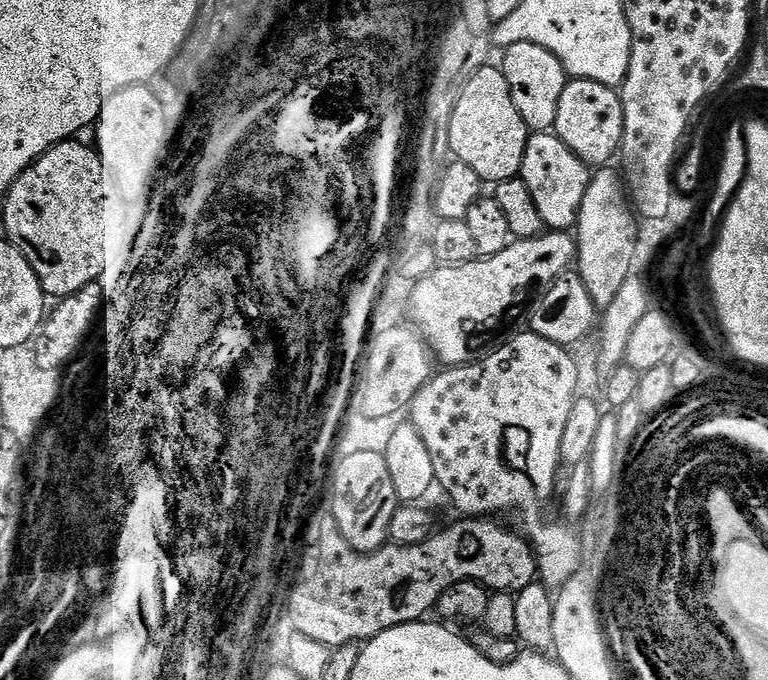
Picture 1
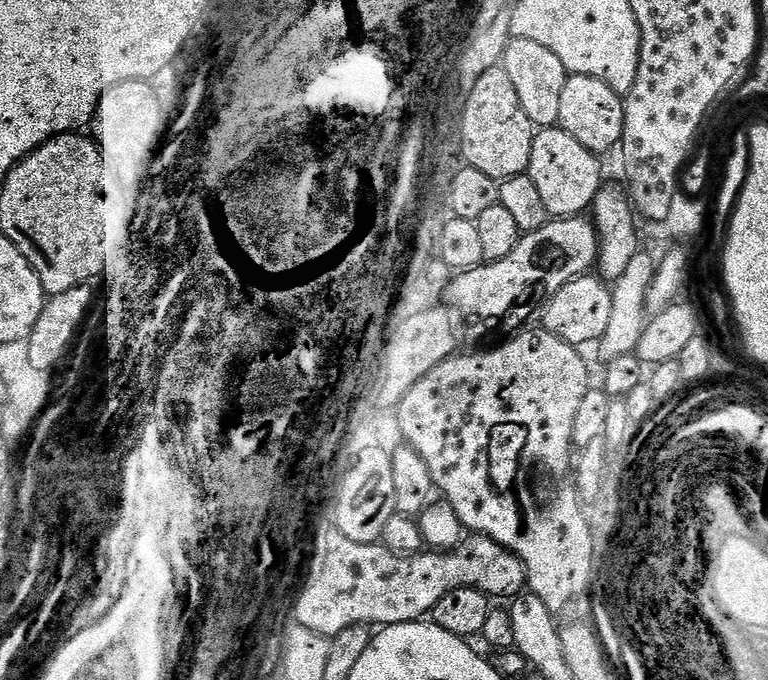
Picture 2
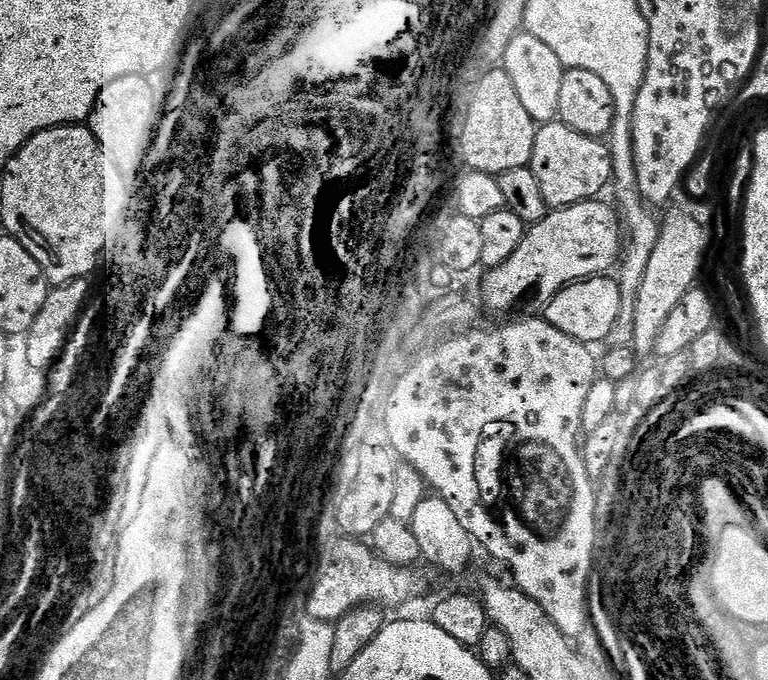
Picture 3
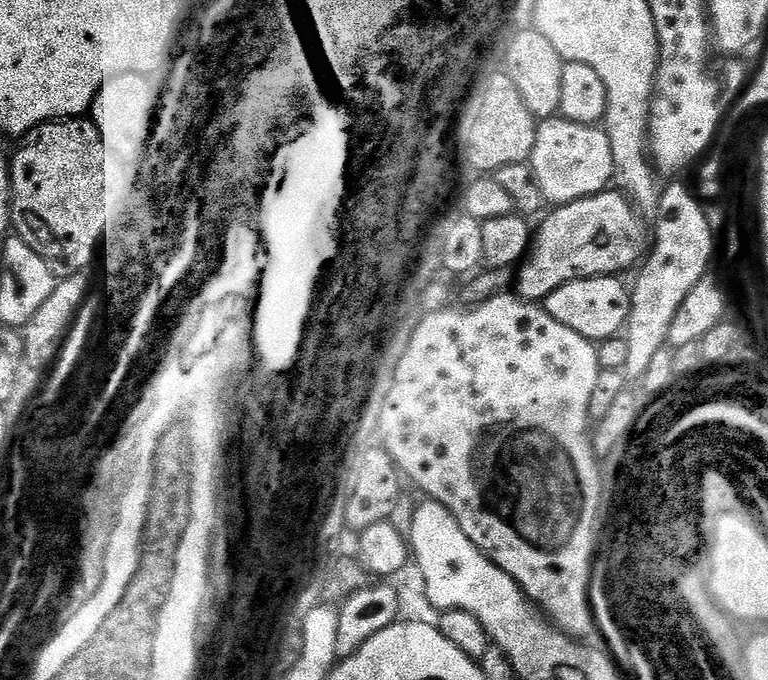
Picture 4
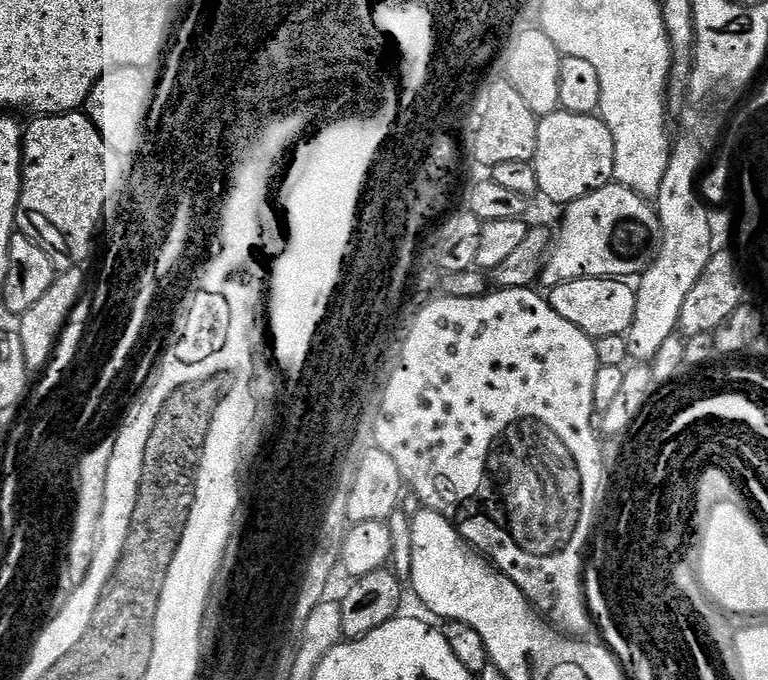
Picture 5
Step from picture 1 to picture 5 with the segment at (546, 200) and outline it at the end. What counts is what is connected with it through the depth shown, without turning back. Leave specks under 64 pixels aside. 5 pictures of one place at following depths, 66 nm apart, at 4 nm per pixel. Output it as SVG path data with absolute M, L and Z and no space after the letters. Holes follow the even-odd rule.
M557 110L539 117L536 125L538 146L530 163L534 166L534 174L538 174L541 197L553 200L559 206L567 206L613 183L616 175L614 138L599 115L570 114Z

